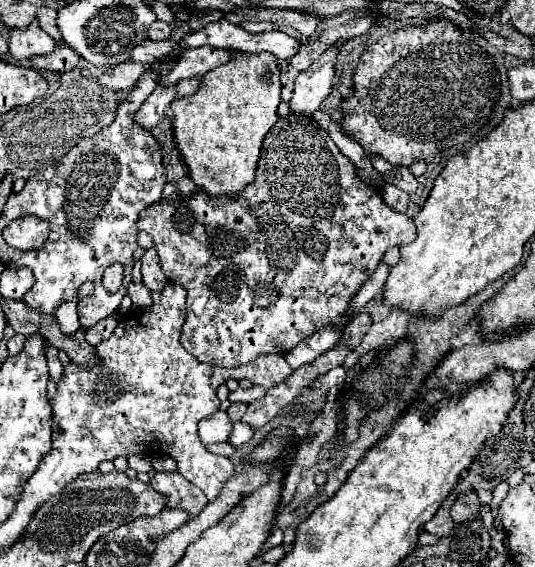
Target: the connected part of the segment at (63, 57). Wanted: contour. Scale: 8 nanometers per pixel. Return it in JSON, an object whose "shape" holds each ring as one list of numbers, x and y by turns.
{"shape":[[56,44,56,48,48,56,34,56,30,58,30,62,36,70,42,68,42,70,52,70,52,72,68,72,78,66,80,56,74,50,70,50,70,46]]}

